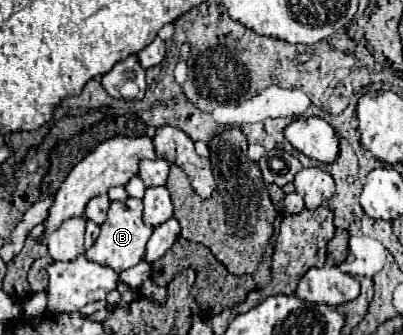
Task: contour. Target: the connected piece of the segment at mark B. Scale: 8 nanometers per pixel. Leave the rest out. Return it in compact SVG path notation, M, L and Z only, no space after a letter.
M129 197L127 201L113 201L109 207L109 213L107 213L107 221L101 225L101 233L95 239L93 247L87 249L85 257L99 265L107 263L107 267L111 267L117 273L121 273L129 267L135 267L139 261L143 261L145 245L153 233L153 227L143 223L141 213L143 213L143 203L139 199Z

